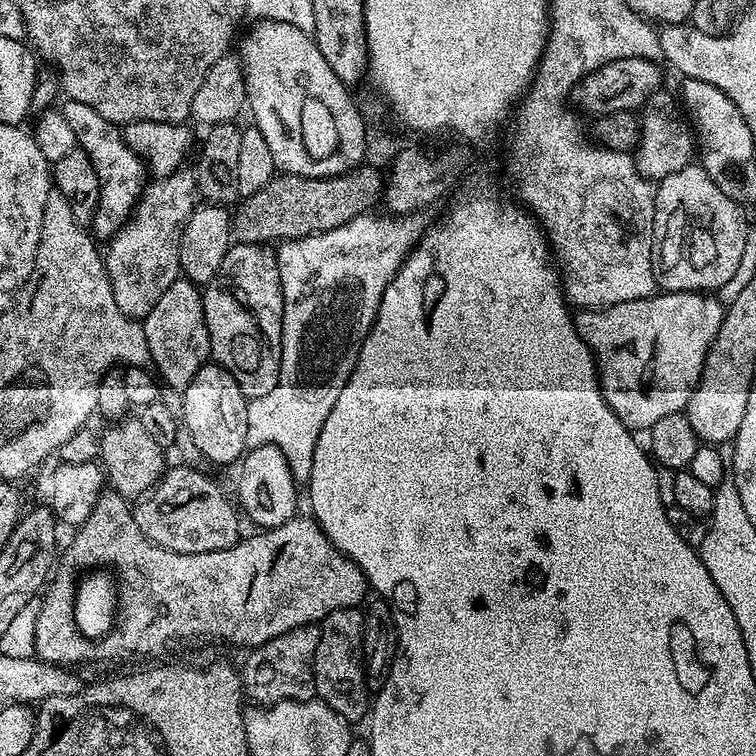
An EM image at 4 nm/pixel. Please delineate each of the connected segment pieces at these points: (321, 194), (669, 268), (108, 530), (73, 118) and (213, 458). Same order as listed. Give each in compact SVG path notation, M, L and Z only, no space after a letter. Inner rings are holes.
M370 164L356 165L342 175L324 176L322 179L277 175L262 190L245 197L235 207L232 214L233 239L241 244L274 244L326 234L330 229L371 211L371 207L383 197L385 179L383 171L370 167Z
M699 163L687 164L682 170L662 178L655 185L654 226L652 246L657 285L666 292L698 292L712 294L723 284L728 284L736 276L744 251L748 248L748 224L740 213L733 197L728 196L706 174Z
M105 490L98 498L94 510L90 512L90 518L86 518L86 522L82 522L73 532L76 533L73 534L72 541L68 544L68 553L65 556L63 553L62 556L62 560L65 560L70 567L96 570L101 566L108 566L104 564L113 564L114 567L120 568L120 580L118 576L118 619L114 625L114 631L107 638L94 641L84 636L82 630L78 630L76 619L74 618L77 581L75 579L72 580L70 573L57 571L54 579L47 585L46 591L43 593L40 600L38 618L36 619L35 655L48 664L76 666L72 664L84 664L87 660L120 660L123 656L134 655L135 652L140 656L160 656L163 652L170 651L175 644L188 644L191 640L225 640L228 644L237 644L238 647L244 648L243 650L251 650L262 646L266 642L270 642L270 638L278 638L278 634L286 634L286 630L294 630L298 626L306 626L307 624L319 625L320 621L325 620L335 608L354 608L363 605L365 603L364 595L369 595L370 592L368 579L365 578L364 571L352 559L344 555L343 552L339 552L328 541L318 521L313 520L311 515L308 514L304 514L304 516L303 514L297 514L277 528L253 531L253 536L245 535L238 543L226 550L210 550L202 554L182 554L174 550L166 550L162 546L150 542L150 538L146 538L146 534L142 534L142 530L138 530L138 522L136 521L133 505L125 500L123 496L119 496L118 493Z
M81 104L69 109L66 115L70 122L70 130L74 130L77 145L83 148L84 153L94 162L94 170L98 170L100 179L101 205L107 208L108 204L108 220L103 220L103 218L93 220L90 231L97 241L107 242L132 217L132 211L135 210L136 203L140 201L140 196L146 187L144 161L138 158L138 154L134 154L134 150L130 150L130 146L124 140L123 131L106 118L102 118L98 110L90 110L90 106Z
M215 362L203 364L194 374L194 382L182 389L180 412L182 428L190 434L197 453L212 464L232 464L245 455L249 447L246 438L247 396L242 394L238 382L225 368Z

